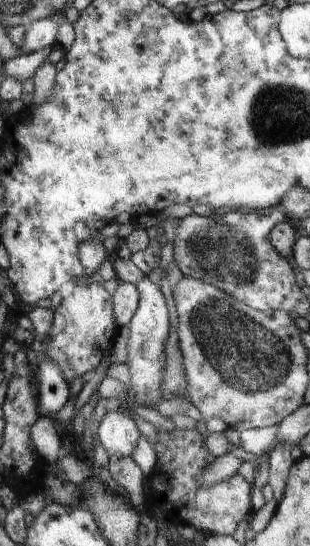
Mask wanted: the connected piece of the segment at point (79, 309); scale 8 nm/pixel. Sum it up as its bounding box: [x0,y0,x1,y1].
[42,279,118,383]

